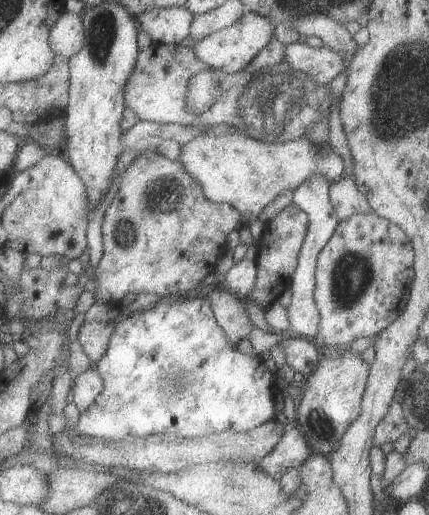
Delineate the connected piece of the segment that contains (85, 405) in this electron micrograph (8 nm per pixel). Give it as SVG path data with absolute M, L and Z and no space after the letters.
M92 366L75 381L75 400L81 414L88 413L90 408L97 403L98 398L105 392L106 386L98 368Z

